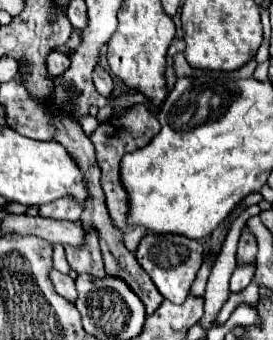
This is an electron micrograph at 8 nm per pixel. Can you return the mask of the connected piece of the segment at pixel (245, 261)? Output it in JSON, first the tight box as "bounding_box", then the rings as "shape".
{"bounding_box":[237,229,257,265],"shape":[[[243,229],[237,249],[237,265],[253,265],[255,255],[257,255],[257,241],[247,229]]]}

